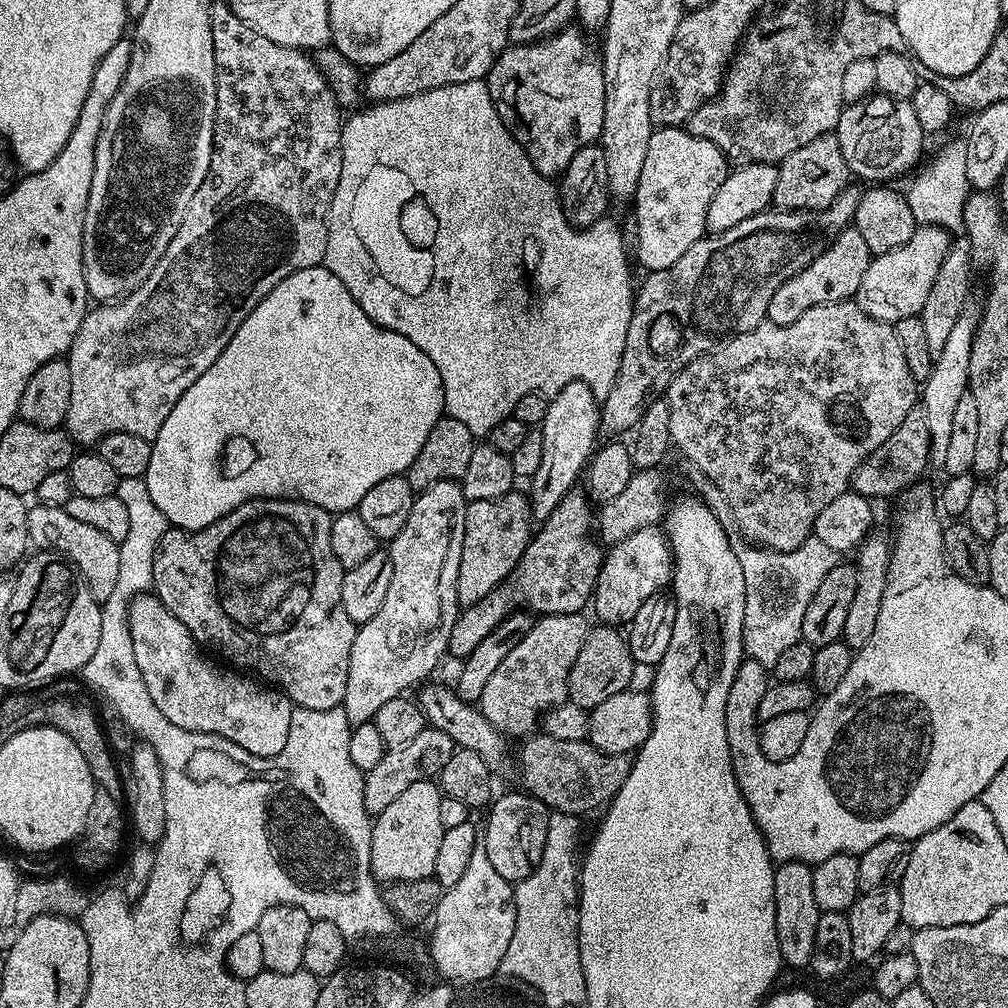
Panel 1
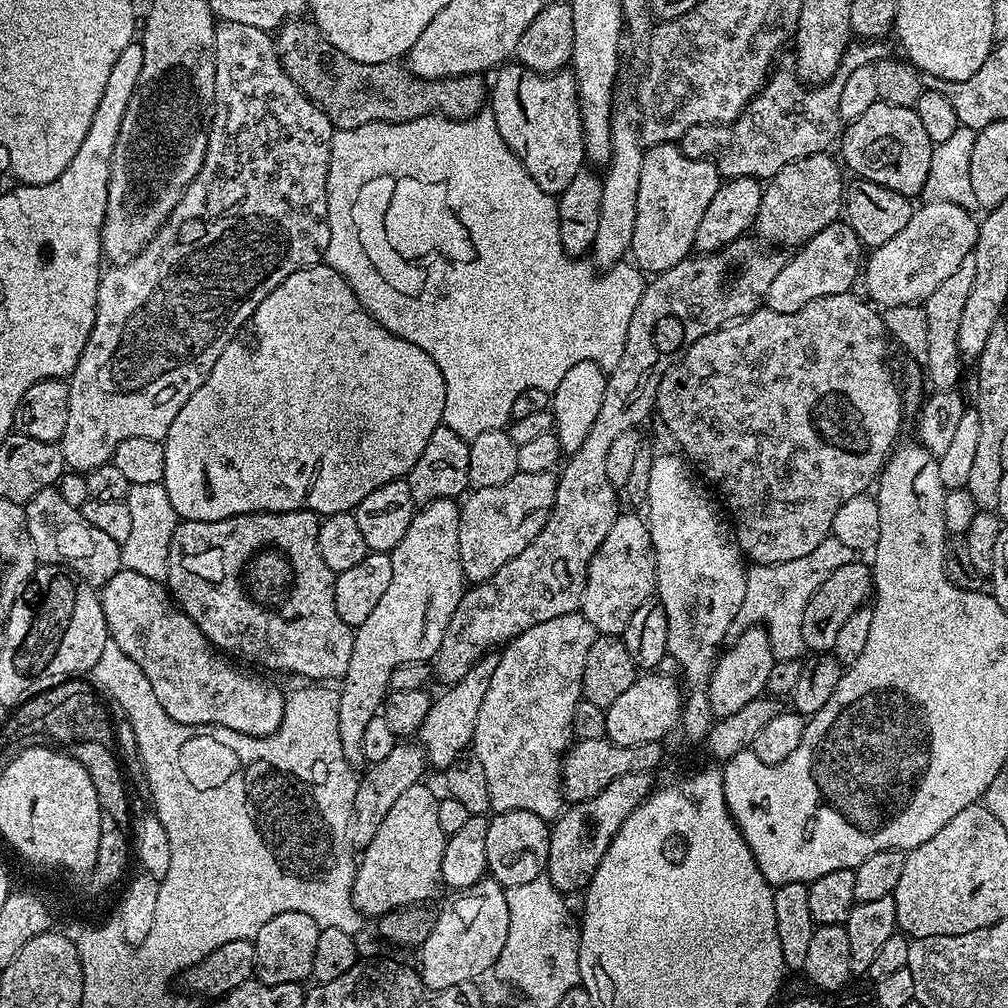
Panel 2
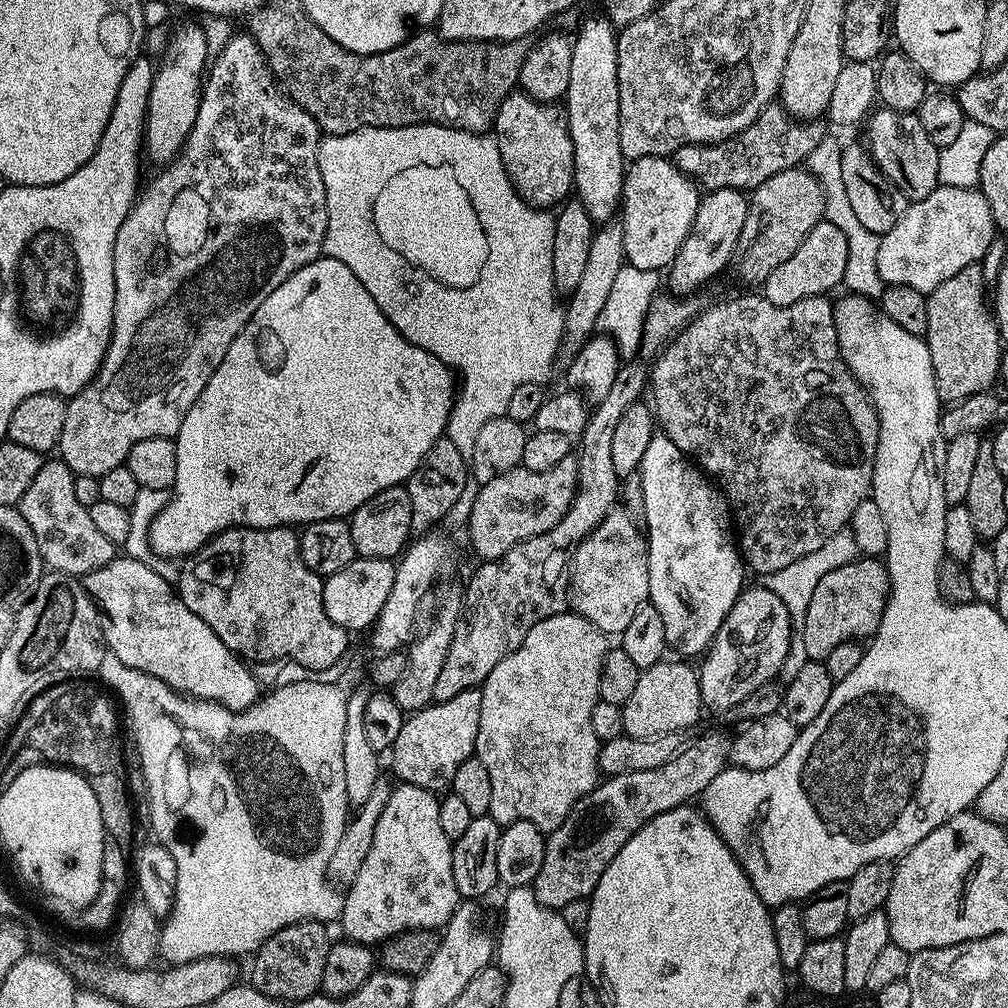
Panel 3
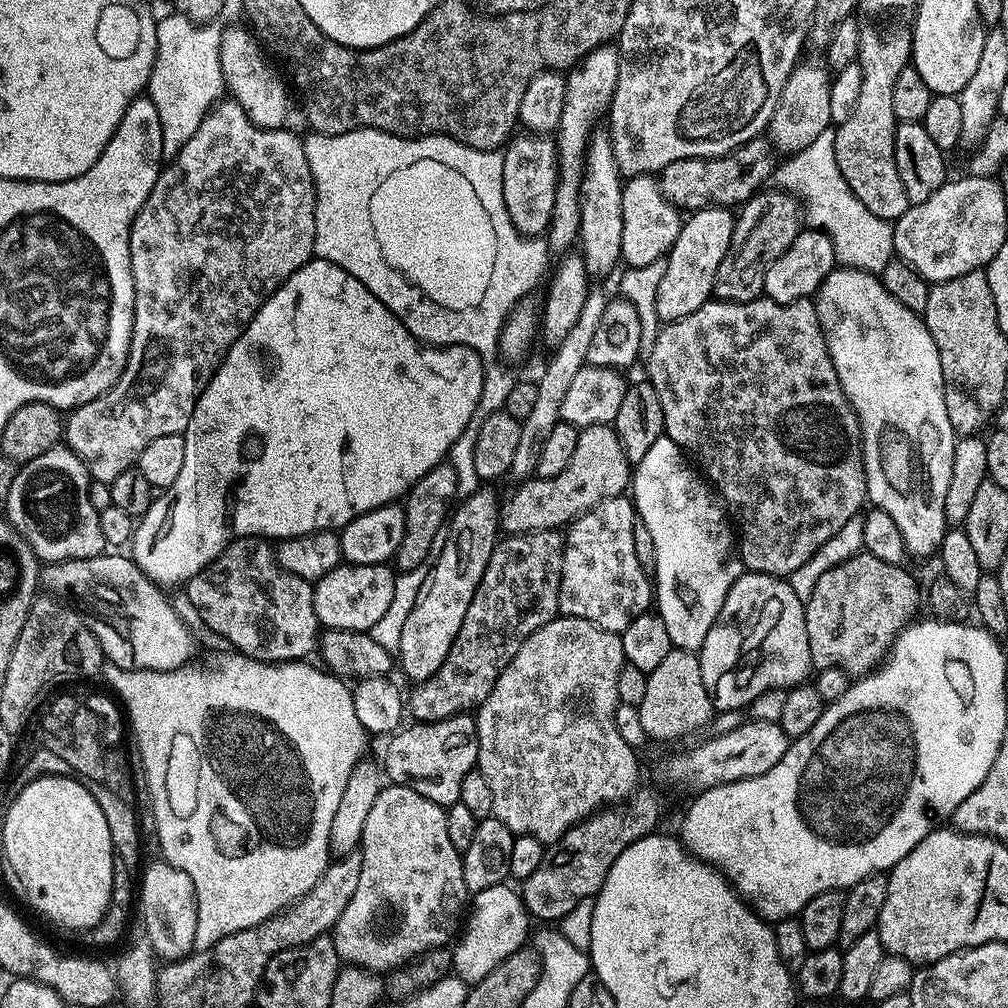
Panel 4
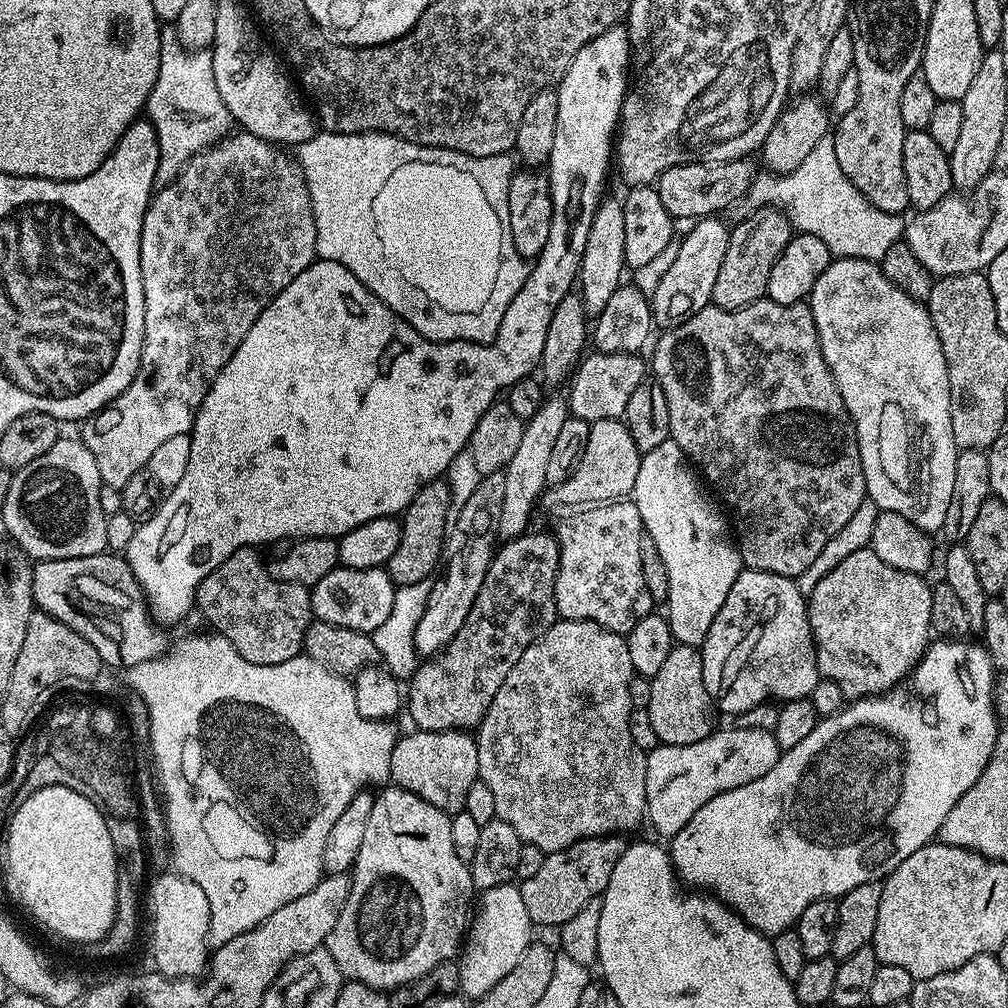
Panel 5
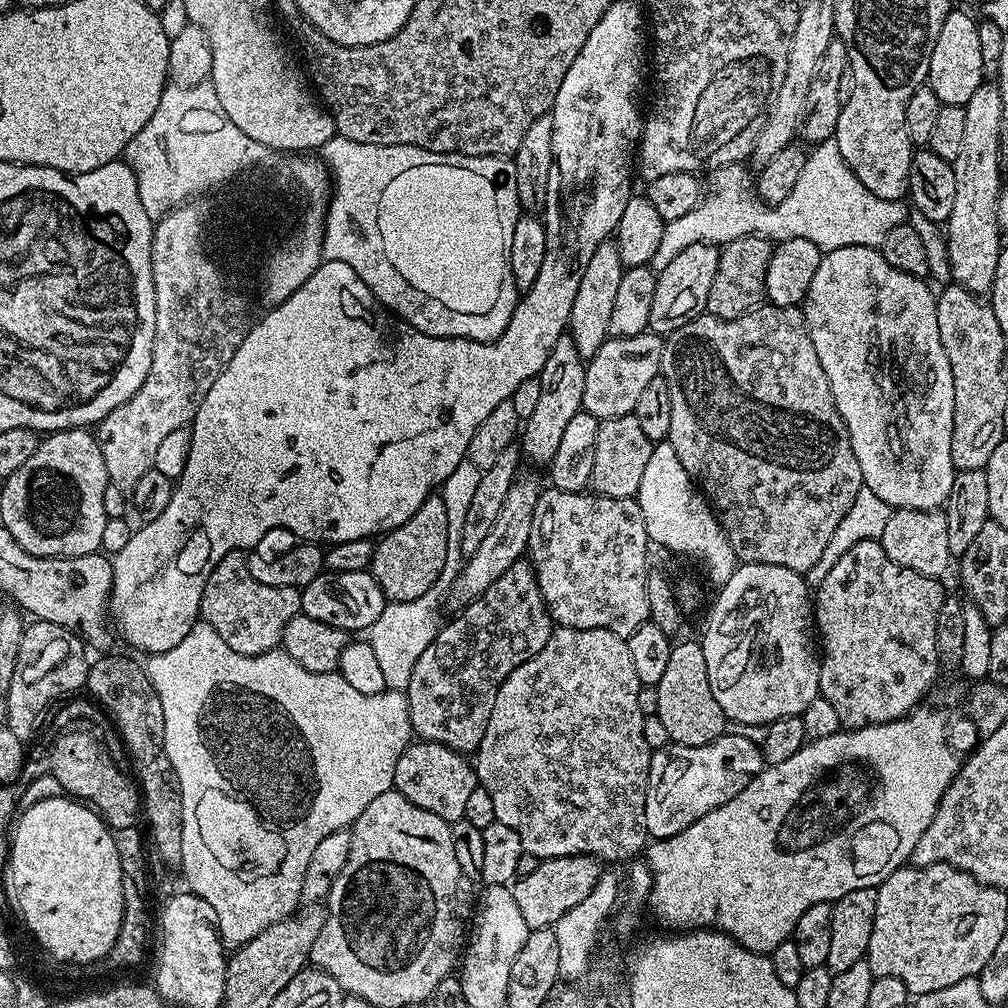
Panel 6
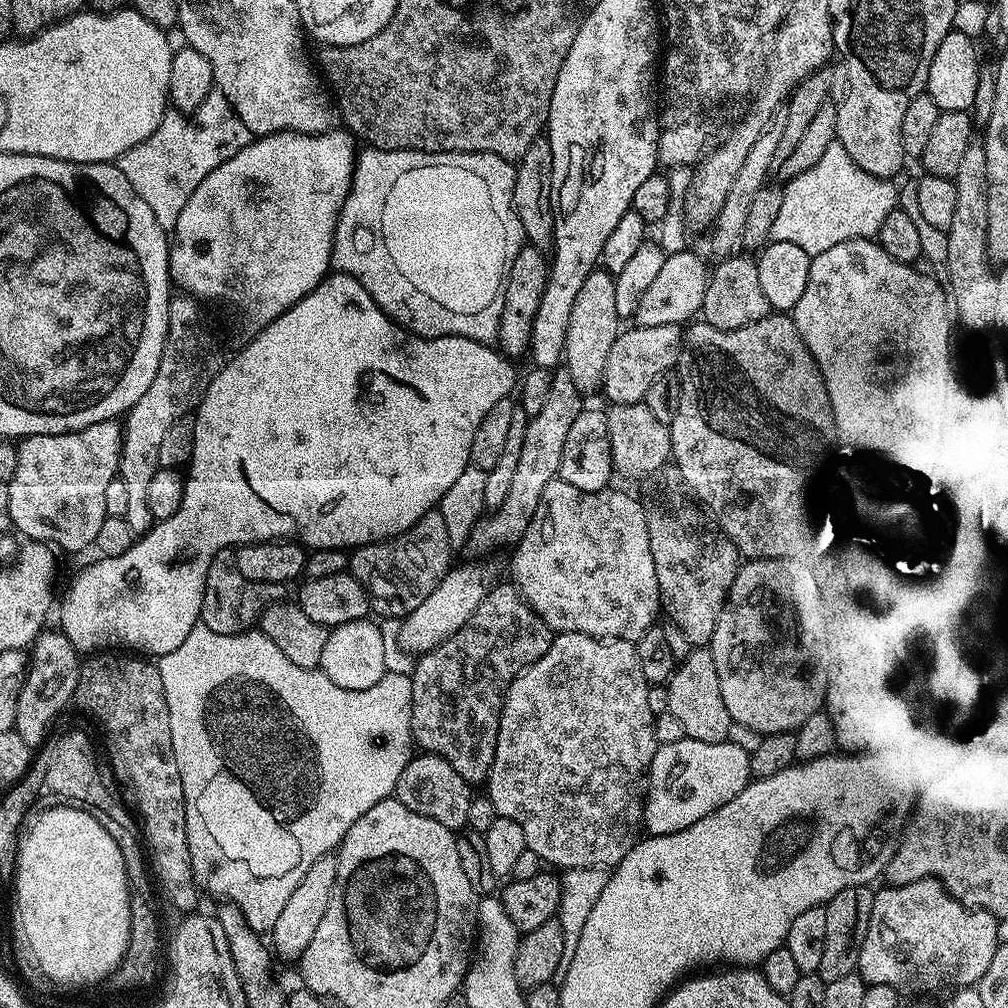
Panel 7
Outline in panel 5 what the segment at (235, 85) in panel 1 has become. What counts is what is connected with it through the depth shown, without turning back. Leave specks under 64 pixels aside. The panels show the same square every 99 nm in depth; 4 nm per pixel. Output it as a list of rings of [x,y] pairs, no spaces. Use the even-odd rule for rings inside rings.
[[[243,130],[233,131],[231,134],[224,136],[221,140],[217,140],[216,143],[211,144],[209,148],[204,148],[194,158],[190,158],[190,162],[184,167],[184,171],[179,172],[170,183],[163,185],[163,187],[151,197],[148,209],[144,215],[144,221],[142,222],[142,238],[140,239],[140,273],[142,274],[142,290],[144,291],[144,341],[142,342],[142,354],[140,355],[140,368],[134,374],[130,386],[126,386],[126,390],[122,390],[122,394],[118,394],[118,398],[111,400],[105,408],[98,410],[94,415],[89,416],[87,420],[79,425],[79,439],[83,440],[86,450],[90,450],[90,454],[94,454],[94,462],[98,462],[98,474],[100,475],[101,484],[114,486],[119,489],[124,488],[126,482],[130,482],[130,478],[134,478],[134,474],[138,474],[147,469],[150,457],[154,455],[155,448],[162,442],[166,442],[166,438],[174,438],[174,434],[191,433],[192,424],[196,420],[196,408],[194,405],[198,406],[203,402],[204,395],[208,393],[208,386],[214,382],[216,375],[226,366],[226,362],[230,362],[230,358],[234,354],[234,350],[238,350],[242,338],[246,338],[246,334],[250,334],[250,326],[254,326],[254,322],[258,322],[262,310],[266,310],[268,303],[270,303],[282,290],[286,290],[286,286],[290,286],[290,282],[294,278],[298,278],[298,274],[302,274],[302,270],[306,270],[311,266],[312,261],[317,259],[316,223],[314,222],[314,214],[312,213],[312,196],[308,193],[308,179],[305,178],[304,171],[301,170],[299,163],[297,163],[291,155],[288,157],[284,152],[287,151],[285,151],[283,147],[273,144],[270,140],[263,140]]]

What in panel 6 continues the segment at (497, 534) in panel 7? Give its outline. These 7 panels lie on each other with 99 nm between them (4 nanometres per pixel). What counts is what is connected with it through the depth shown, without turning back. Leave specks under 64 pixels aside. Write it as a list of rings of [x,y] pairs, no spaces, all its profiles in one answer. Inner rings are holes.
[[[571,335],[560,336],[558,342],[554,342],[554,350],[550,350],[550,358],[546,358],[546,366],[542,366],[538,377],[542,386],[538,407],[522,424],[522,452],[527,459],[529,456],[544,466],[551,465],[570,418],[574,418],[574,414],[584,407],[582,389],[586,386],[585,367],[586,361],[578,354],[578,346],[574,346]]]

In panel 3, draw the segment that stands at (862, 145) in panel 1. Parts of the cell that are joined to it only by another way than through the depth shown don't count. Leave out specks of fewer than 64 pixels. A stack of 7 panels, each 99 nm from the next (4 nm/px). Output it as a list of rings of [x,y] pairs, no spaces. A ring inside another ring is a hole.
[[[881,107],[867,117],[867,126],[866,148],[872,153],[872,161],[880,167],[886,178],[890,178],[890,182],[894,182],[894,186],[898,186],[898,190],[902,190],[909,201],[926,198],[934,189],[941,187],[938,174],[940,149],[930,142],[916,112],[895,112]]]

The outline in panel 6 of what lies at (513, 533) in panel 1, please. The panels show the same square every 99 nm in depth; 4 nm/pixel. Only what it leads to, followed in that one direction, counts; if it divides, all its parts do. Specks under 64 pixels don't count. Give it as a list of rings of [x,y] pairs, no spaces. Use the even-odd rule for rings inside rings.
[[[635,414],[615,416],[601,420],[598,426],[598,442],[594,442],[594,470],[591,491],[597,496],[609,496],[615,500],[635,497],[642,486],[642,474],[650,462],[654,442],[646,438]]]

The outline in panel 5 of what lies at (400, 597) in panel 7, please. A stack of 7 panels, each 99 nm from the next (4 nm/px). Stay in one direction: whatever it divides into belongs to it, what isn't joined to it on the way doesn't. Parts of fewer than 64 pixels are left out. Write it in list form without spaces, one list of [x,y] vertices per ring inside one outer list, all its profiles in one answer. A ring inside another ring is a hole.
[[[444,478],[431,480],[418,490],[410,506],[402,513],[400,520],[400,541],[398,550],[388,559],[386,571],[393,584],[425,583],[432,571],[439,569],[444,554],[444,541],[449,533],[447,510],[451,506],[450,486]]]

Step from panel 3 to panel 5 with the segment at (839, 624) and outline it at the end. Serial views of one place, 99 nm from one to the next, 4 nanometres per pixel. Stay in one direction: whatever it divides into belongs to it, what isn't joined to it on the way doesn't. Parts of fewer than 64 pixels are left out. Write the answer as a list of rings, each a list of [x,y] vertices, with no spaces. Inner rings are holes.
[[[869,546],[862,550],[854,550],[854,554],[850,554],[850,558],[838,562],[838,566],[834,566],[834,570],[830,570],[830,574],[826,574],[826,578],[822,578],[822,582],[818,582],[818,586],[814,586],[814,590],[806,601],[809,625],[812,628],[813,642],[816,646],[817,670],[820,671],[823,679],[838,682],[838,686],[842,688],[845,701],[863,700],[865,696],[879,696],[881,692],[888,692],[916,667],[917,660],[924,655],[924,649],[930,643],[930,629],[932,626],[930,622],[932,584],[929,581],[924,581],[924,579],[923,575],[915,572],[894,570],[894,566],[882,562],[882,558],[878,558],[878,554],[874,554],[874,550]]]

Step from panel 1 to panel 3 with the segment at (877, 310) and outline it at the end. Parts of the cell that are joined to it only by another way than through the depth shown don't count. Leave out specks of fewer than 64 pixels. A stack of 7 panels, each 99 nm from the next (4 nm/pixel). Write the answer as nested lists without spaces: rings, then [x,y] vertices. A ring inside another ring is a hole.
[[[941,186],[926,198],[911,201],[896,225],[880,236],[878,274],[884,279],[885,285],[908,286],[910,290],[927,294],[946,282],[946,278],[954,278],[958,270],[971,264],[979,264],[997,236],[998,229],[990,214],[990,206],[981,192],[976,188]]]

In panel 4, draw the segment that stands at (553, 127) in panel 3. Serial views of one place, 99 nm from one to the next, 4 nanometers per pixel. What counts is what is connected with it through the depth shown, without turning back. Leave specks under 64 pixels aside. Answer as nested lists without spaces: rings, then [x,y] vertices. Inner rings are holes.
[[[548,134],[524,135],[513,135],[503,149],[502,198],[506,198],[510,222],[514,222],[521,235],[543,237],[552,221],[554,198],[560,185],[557,141]]]

